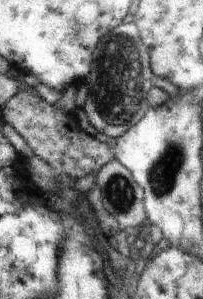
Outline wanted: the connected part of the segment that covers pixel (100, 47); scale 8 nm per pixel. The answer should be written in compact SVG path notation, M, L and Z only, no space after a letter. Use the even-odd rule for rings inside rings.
M132 20L120 24L100 38L94 48L91 62L92 70L86 78L88 96L84 107L86 118L97 132L118 138L128 128L132 128L149 109L148 91L152 88L152 64L148 48L142 44L136 24Z

